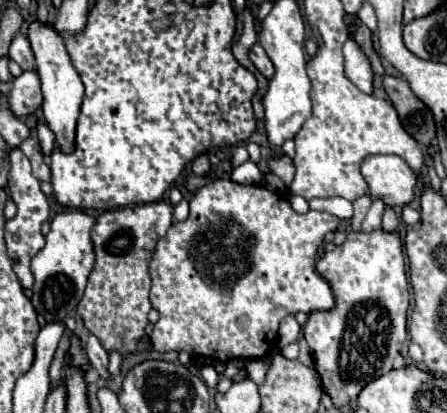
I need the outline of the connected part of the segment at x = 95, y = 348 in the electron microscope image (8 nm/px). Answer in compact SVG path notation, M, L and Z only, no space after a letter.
M90 334L86 338L86 344L84 344L84 352L92 364L92 368L100 374L100 378L108 378L108 354L106 350L102 348L102 344L98 342L98 338L94 334Z

